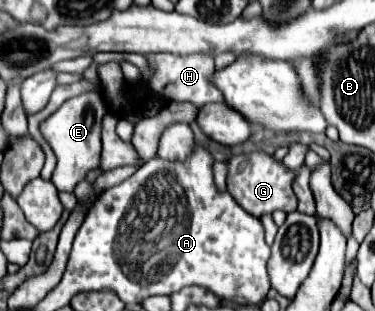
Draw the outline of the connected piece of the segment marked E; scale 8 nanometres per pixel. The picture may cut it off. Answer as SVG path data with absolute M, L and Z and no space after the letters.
M85 92L75 98L69 98L55 114L51 114L41 124L41 132L57 156L57 168L51 178L57 190L73 192L75 184L83 180L89 170L99 168L101 118L105 116L105 112L107 112L107 106L105 106L103 96L97 92Z

